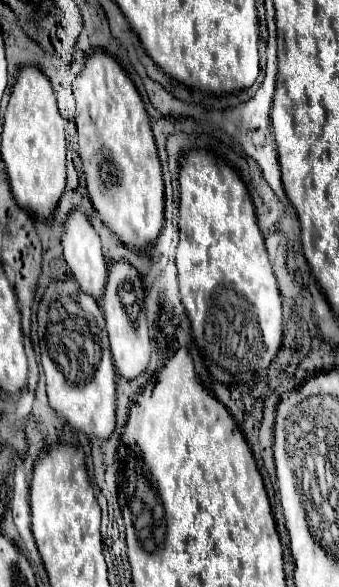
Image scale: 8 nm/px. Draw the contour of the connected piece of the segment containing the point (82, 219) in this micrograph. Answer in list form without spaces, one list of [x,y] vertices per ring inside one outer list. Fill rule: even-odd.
[[[72,209],[64,221],[64,235],[62,235],[62,249],[64,249],[64,259],[74,275],[74,279],[80,283],[82,291],[86,291],[88,295],[92,295],[94,299],[100,297],[104,283],[106,283],[106,273],[108,273],[108,265],[106,259],[102,255],[102,247],[100,247],[100,237],[94,231],[92,223],[88,221],[86,213],[82,209]]]

